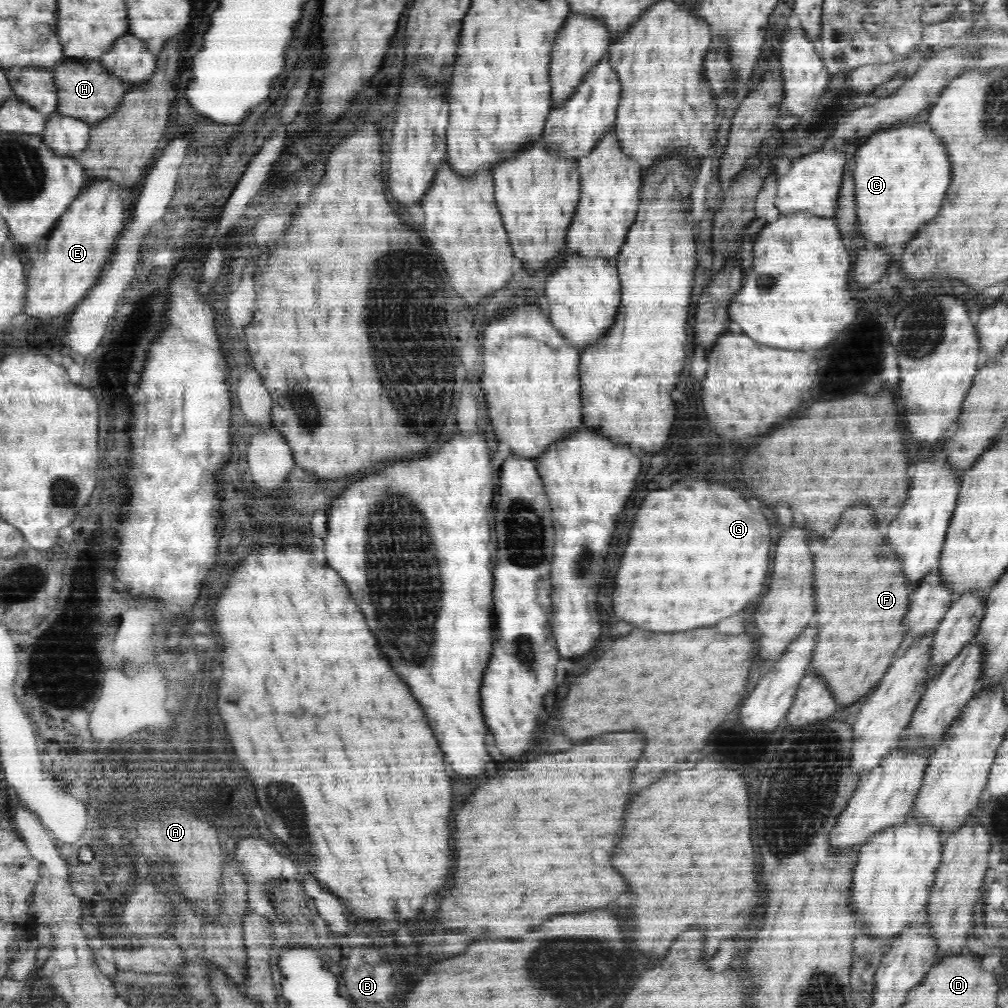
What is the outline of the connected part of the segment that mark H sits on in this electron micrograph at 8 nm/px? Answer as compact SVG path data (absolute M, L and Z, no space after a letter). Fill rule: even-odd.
M97 59L74 60L74 62L70 60L66 64L64 62L66 60L52 68L57 88L57 111L62 116L72 116L84 122L100 122L117 111L116 108L120 106L128 89L122 79L111 76ZM78 62L84 62L84 64L78 64Z

